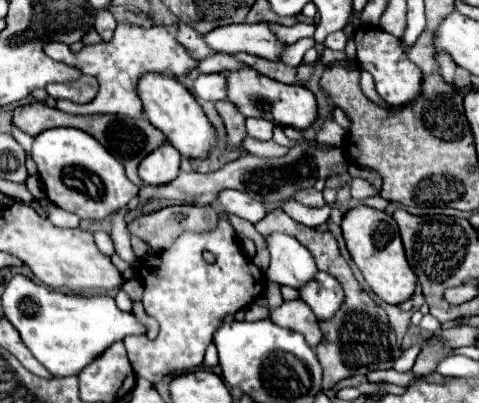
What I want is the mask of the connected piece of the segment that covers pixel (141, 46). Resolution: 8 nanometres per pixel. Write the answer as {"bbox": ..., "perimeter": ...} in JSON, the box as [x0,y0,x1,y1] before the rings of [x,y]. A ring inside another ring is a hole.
{"bbox":[44,24,196,116],"perimeter":[[[118,24],[114,38],[110,42],[100,42],[94,46],[84,46],[80,52],[72,52],[62,42],[44,44],[44,52],[58,62],[64,62],[79,69],[84,75],[91,75],[98,80],[100,92],[88,104],[74,104],[68,100],[56,100],[56,108],[68,114],[124,114],[124,116],[142,116],[142,102],[136,94],[136,82],[146,72],[160,72],[170,76],[188,74],[196,68],[196,62],[190,54],[174,40],[176,24],[172,26],[154,26],[140,28],[130,24]]]}

